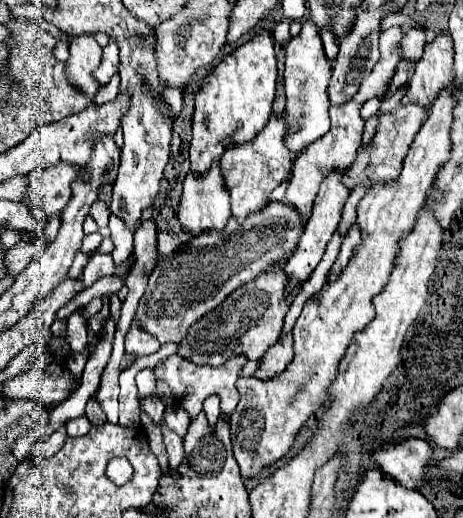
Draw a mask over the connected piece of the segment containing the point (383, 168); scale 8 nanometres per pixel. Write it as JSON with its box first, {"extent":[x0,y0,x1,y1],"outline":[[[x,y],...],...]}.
{"extent":[345,103,427,189],"outline":[[[407,103],[407,105],[401,105],[399,111],[389,111],[389,113],[381,113],[379,115],[379,125],[377,125],[377,131],[371,139],[369,145],[365,147],[359,147],[357,151],[357,159],[351,163],[349,171],[345,173],[345,185],[349,189],[355,189],[357,185],[361,183],[369,183],[375,185],[379,181],[393,181],[397,179],[399,171],[401,171],[401,165],[403,165],[403,157],[407,155],[407,149],[409,145],[413,143],[421,123],[427,119],[427,109],[417,105],[417,103]]]}

